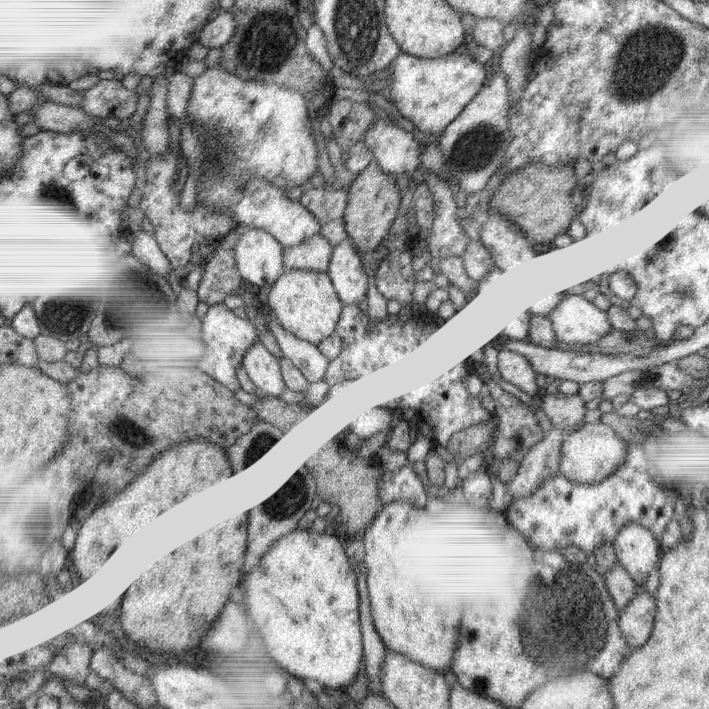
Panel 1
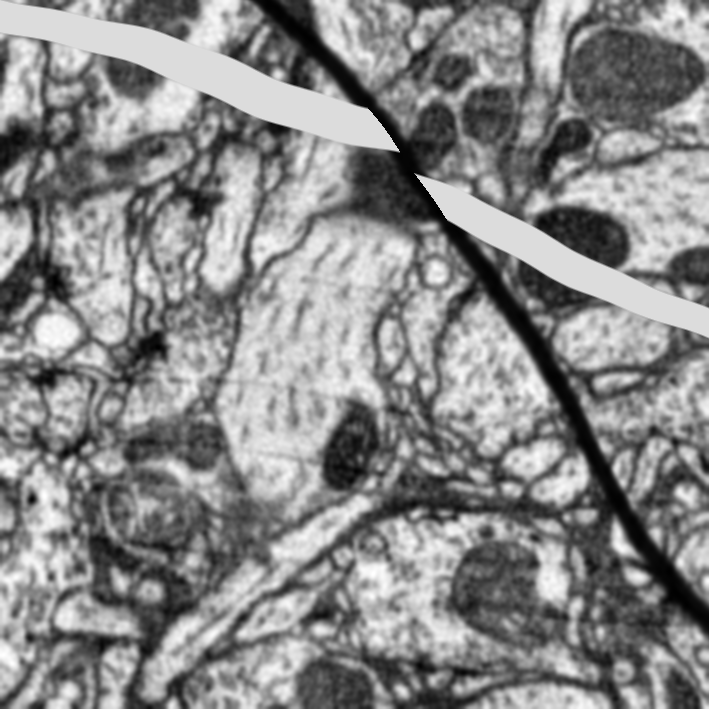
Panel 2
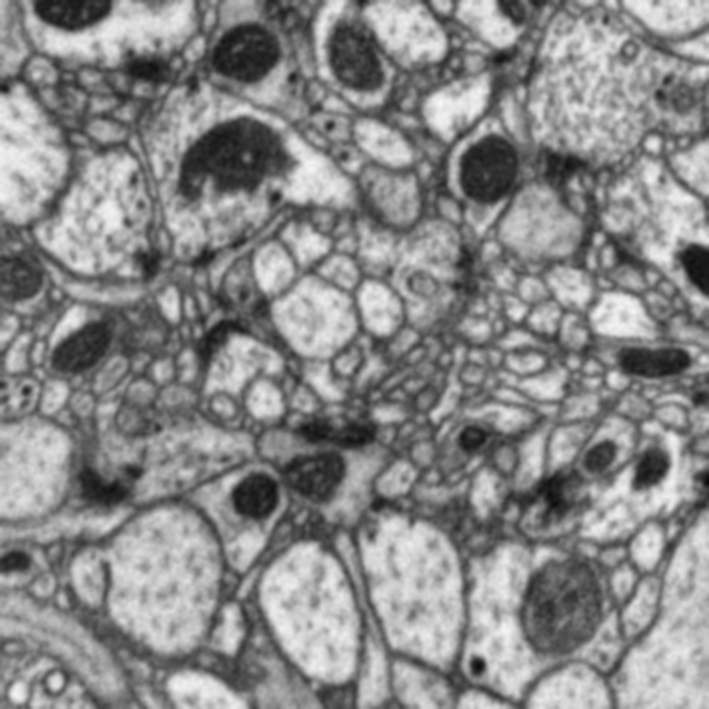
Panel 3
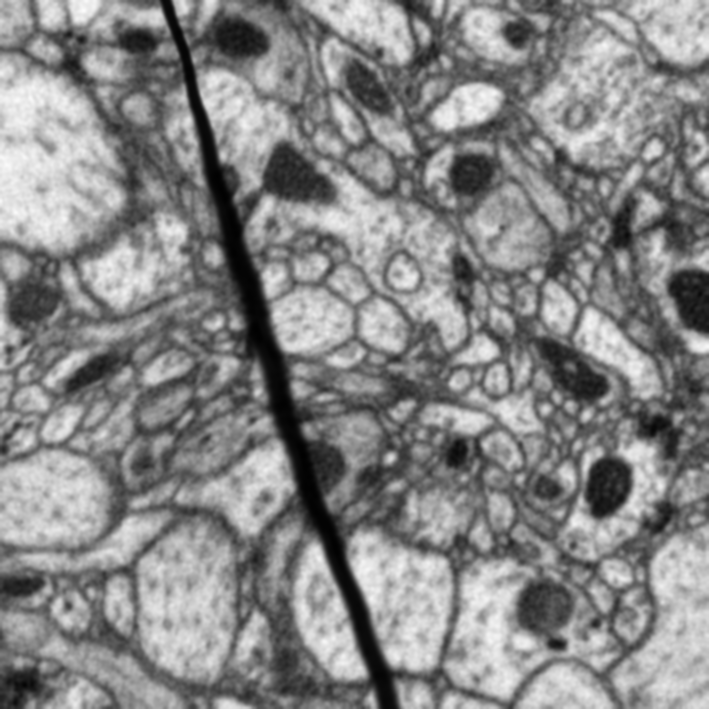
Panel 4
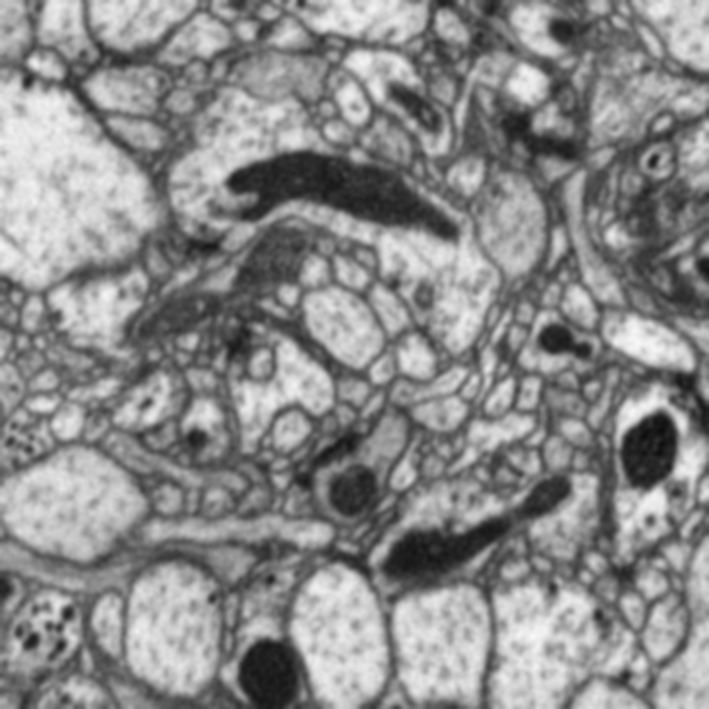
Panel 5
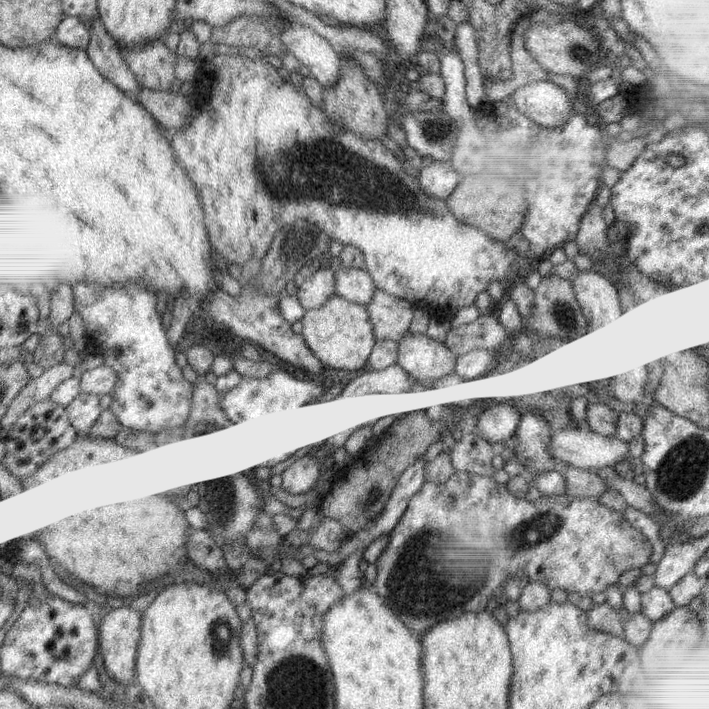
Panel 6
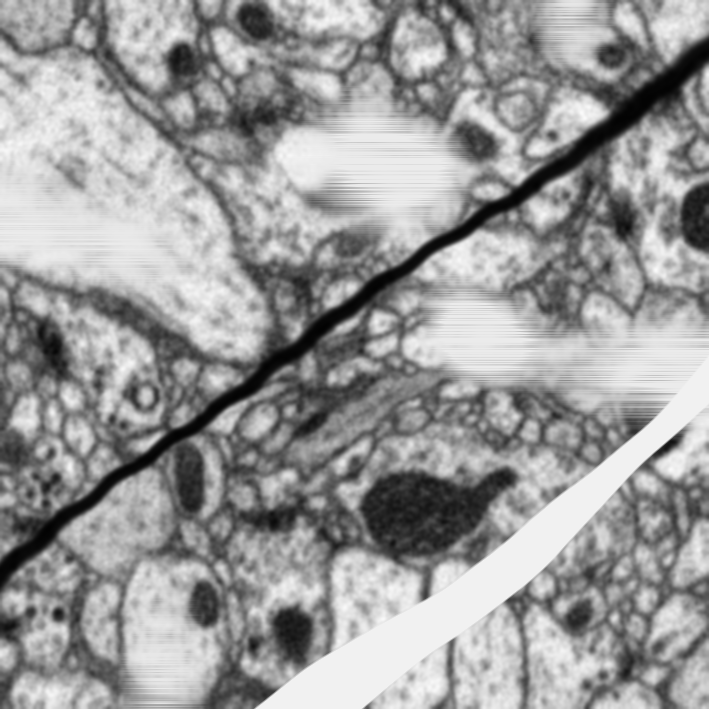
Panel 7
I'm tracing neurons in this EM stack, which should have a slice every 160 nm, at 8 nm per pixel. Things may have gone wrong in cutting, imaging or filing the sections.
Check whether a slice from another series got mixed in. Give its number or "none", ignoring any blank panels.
2

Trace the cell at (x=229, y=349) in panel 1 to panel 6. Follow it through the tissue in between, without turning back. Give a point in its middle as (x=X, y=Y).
(x=255, y=405)

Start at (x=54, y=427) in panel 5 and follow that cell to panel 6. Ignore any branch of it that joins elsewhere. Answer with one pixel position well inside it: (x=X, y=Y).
(x=84, y=411)

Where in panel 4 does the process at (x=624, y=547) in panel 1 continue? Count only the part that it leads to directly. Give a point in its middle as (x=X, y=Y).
(x=617, y=574)

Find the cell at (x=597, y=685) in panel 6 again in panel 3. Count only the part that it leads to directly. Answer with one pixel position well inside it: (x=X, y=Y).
(x=528, y=612)

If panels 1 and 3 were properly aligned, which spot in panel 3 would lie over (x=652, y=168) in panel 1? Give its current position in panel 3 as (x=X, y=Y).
(x=643, y=180)

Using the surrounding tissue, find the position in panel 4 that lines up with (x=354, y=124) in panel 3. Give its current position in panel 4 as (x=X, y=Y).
(x=343, y=122)

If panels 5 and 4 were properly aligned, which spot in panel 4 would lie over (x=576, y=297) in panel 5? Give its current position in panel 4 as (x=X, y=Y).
(x=571, y=313)

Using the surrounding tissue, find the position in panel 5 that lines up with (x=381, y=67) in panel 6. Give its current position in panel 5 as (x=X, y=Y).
(x=402, y=73)

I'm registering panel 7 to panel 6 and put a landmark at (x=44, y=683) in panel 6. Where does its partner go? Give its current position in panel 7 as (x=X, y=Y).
(x=18, y=640)

